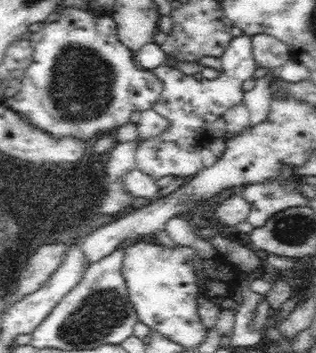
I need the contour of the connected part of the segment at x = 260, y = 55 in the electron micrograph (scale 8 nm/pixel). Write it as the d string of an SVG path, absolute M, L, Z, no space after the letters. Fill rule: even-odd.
M265 34L252 36L252 54L260 72L280 67L292 58L286 44Z

